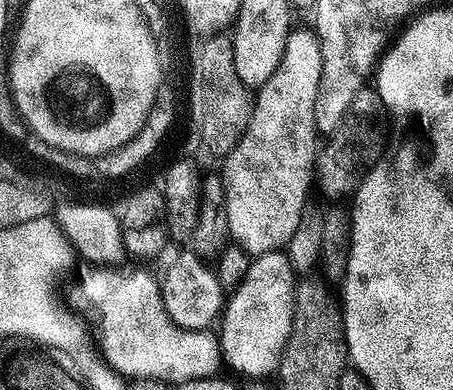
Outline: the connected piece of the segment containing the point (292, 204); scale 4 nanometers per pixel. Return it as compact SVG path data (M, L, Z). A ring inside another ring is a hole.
M308 29L290 31L278 68L264 85L256 89L247 130L228 156L224 157L225 169L220 169L219 175L222 194L225 196L223 207L229 240L251 258L284 249L291 234L295 234L295 226L299 226L301 213L306 211L305 198L309 194L309 180L311 184L311 173L319 155L319 133L314 115L319 72L320 46L317 37Z

